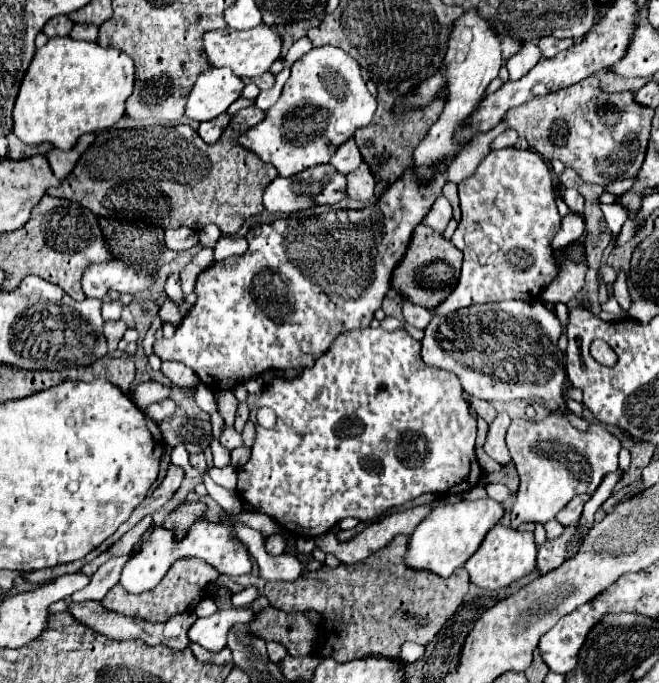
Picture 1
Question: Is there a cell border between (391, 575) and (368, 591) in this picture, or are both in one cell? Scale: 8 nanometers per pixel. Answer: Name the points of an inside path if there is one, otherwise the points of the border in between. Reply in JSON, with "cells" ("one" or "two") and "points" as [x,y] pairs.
{"cells":"one","points":[[379,582]]}

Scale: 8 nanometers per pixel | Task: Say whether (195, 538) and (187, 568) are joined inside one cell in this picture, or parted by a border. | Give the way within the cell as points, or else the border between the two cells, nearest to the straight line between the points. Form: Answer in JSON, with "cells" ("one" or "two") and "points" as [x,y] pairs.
{"cells":"two","points":[[162,580],[165,579],[170,567],[173,567],[175,562],[179,562],[182,559],[201,559],[216,570]]}

